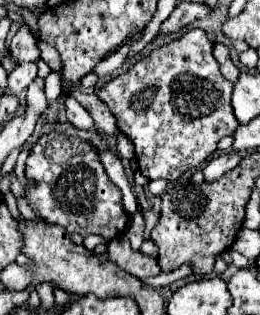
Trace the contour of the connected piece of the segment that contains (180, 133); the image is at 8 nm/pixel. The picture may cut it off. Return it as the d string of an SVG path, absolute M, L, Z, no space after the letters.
M192 28L180 38L152 50L124 74L112 78L98 90L98 98L110 106L114 116L118 116L116 118L118 128L124 132L124 136L132 140L140 172L150 180L158 178L166 178L170 182L180 180L184 172L202 166L212 156L220 138L232 136L234 130L238 128L230 104L232 82L222 76L220 64L216 62L212 50L214 46L208 40L206 32L200 28Z

